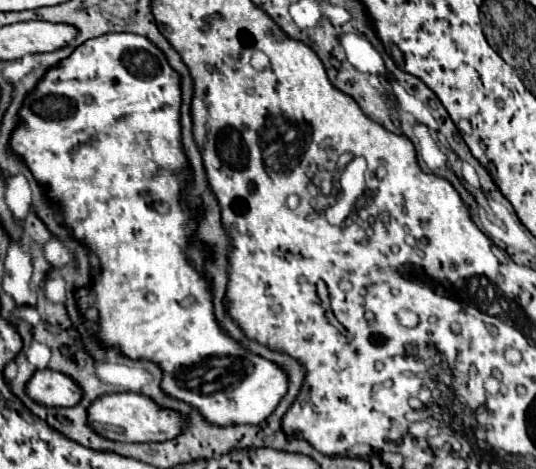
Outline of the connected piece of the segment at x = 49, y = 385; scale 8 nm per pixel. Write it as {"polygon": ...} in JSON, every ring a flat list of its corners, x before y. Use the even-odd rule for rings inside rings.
{"polygon":[[50,368,36,370,30,380,26,382,26,394,46,408,58,408,58,406,74,406,78,404,78,398,82,398,82,390,70,382,64,374,58,374]]}

